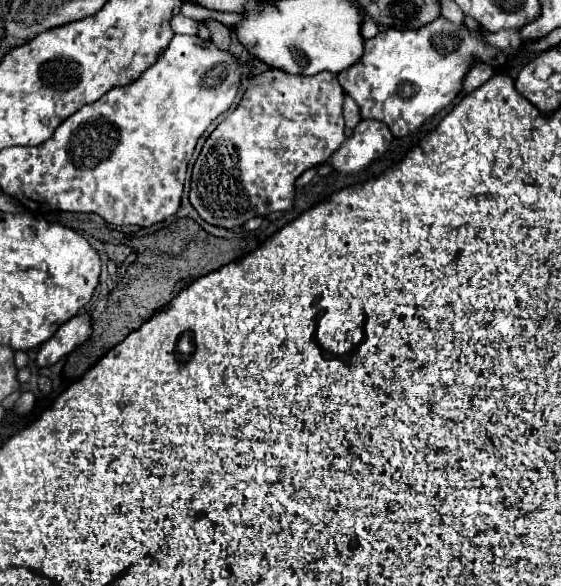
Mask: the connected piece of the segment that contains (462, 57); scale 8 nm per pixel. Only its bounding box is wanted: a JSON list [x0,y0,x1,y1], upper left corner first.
[338,16,520,138]

